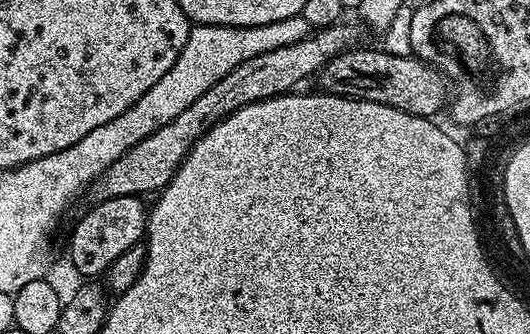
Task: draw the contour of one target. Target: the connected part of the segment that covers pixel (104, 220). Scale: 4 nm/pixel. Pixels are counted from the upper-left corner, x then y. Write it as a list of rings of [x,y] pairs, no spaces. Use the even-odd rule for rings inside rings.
[[[121,196],[95,203],[94,209],[79,222],[70,236],[70,260],[82,278],[98,278],[128,246],[136,246],[145,237],[147,213],[137,196]]]

